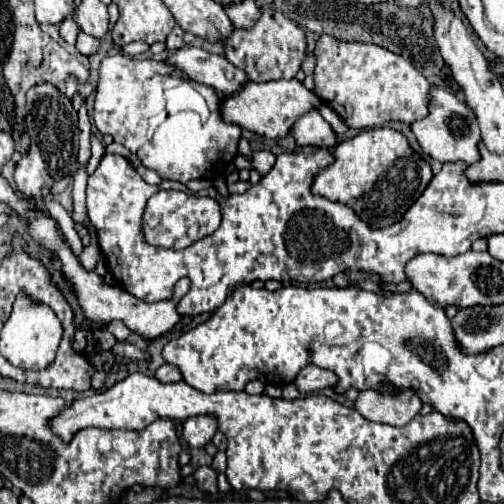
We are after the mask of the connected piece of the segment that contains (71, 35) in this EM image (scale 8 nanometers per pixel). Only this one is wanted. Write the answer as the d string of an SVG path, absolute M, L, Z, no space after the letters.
M67 16L67 18L59 24L59 32L61 32L61 36L65 38L65 42L75 44L75 40L77 40L77 32L79 32L79 26L77 26L77 22L73 22L71 16Z

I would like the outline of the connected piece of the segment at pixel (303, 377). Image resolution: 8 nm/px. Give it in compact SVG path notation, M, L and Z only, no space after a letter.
M307 366L299 372L297 380L295 380L299 392L313 392L313 390L323 390L327 386L335 386L337 384L337 374L333 374L331 370L319 368L319 366Z

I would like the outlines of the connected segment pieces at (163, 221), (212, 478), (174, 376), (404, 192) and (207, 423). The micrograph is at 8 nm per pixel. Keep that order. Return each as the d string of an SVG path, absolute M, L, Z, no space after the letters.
M159 190L147 200L141 230L143 230L145 242L149 242L151 246L181 250L213 234L219 224L221 224L221 208L217 200L185 194L179 190Z
M199 466L195 470L195 482L203 492L215 494L217 492L217 472L211 466Z
M163 364L163 366L159 366L155 370L155 378L159 382L179 382L181 380L181 372L173 364Z
M371 128L335 148L335 162L315 176L313 194L347 204L371 226L385 228L405 214L431 178L429 162L409 146L409 140L399 130Z
M193 416L183 422L183 438L191 448L203 448L217 432L217 420L213 416Z

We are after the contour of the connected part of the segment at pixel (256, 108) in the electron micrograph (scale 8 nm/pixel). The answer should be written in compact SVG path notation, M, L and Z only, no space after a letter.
M297 78L293 80L275 80L275 82L249 82L239 90L237 94L223 98L221 104L221 114L227 122L237 124L241 128L247 128L263 138L283 138L291 132L293 122L301 118L301 114L321 108L321 98L303 86Z

